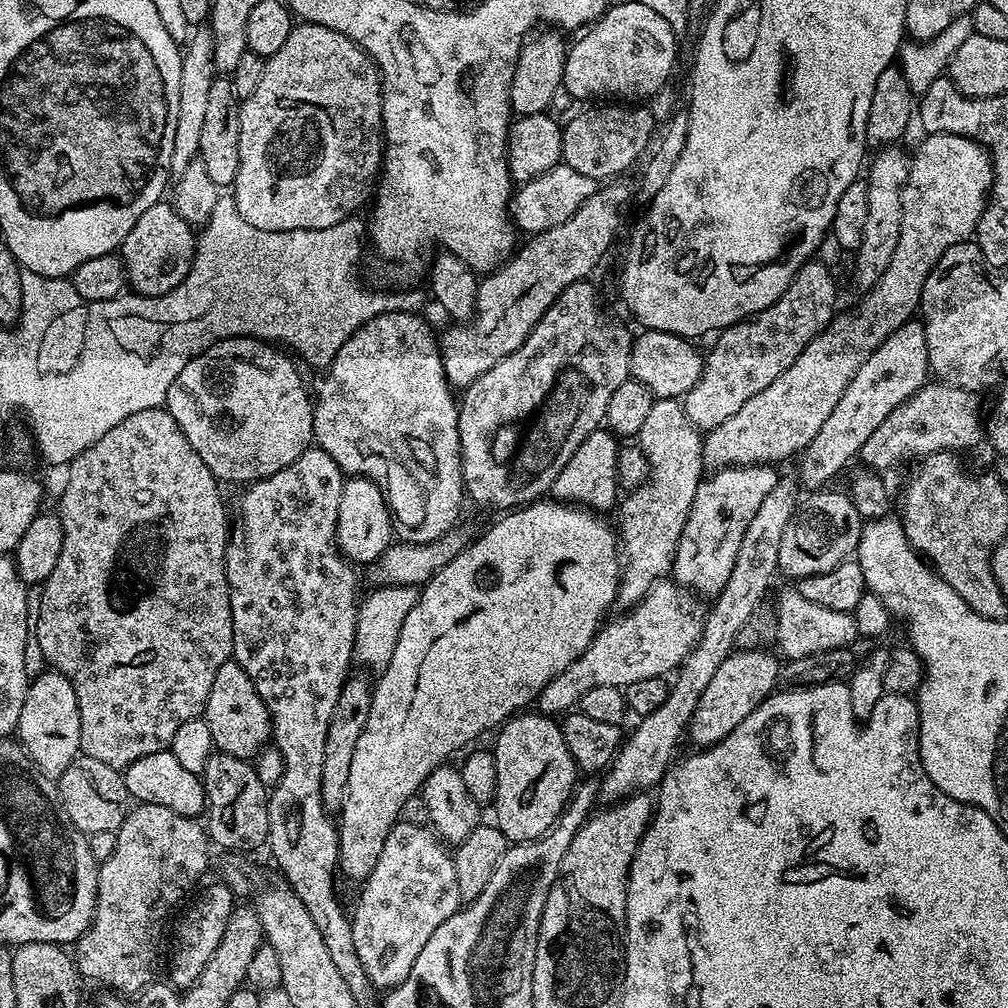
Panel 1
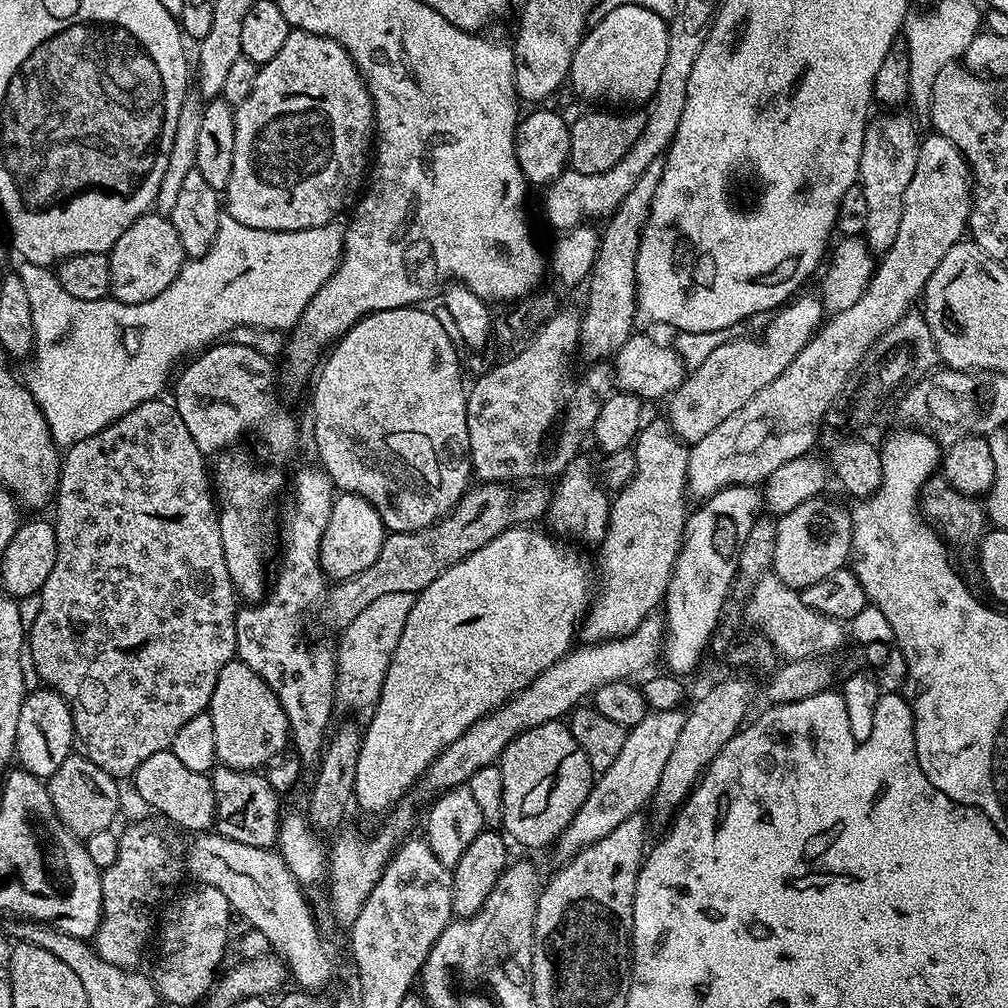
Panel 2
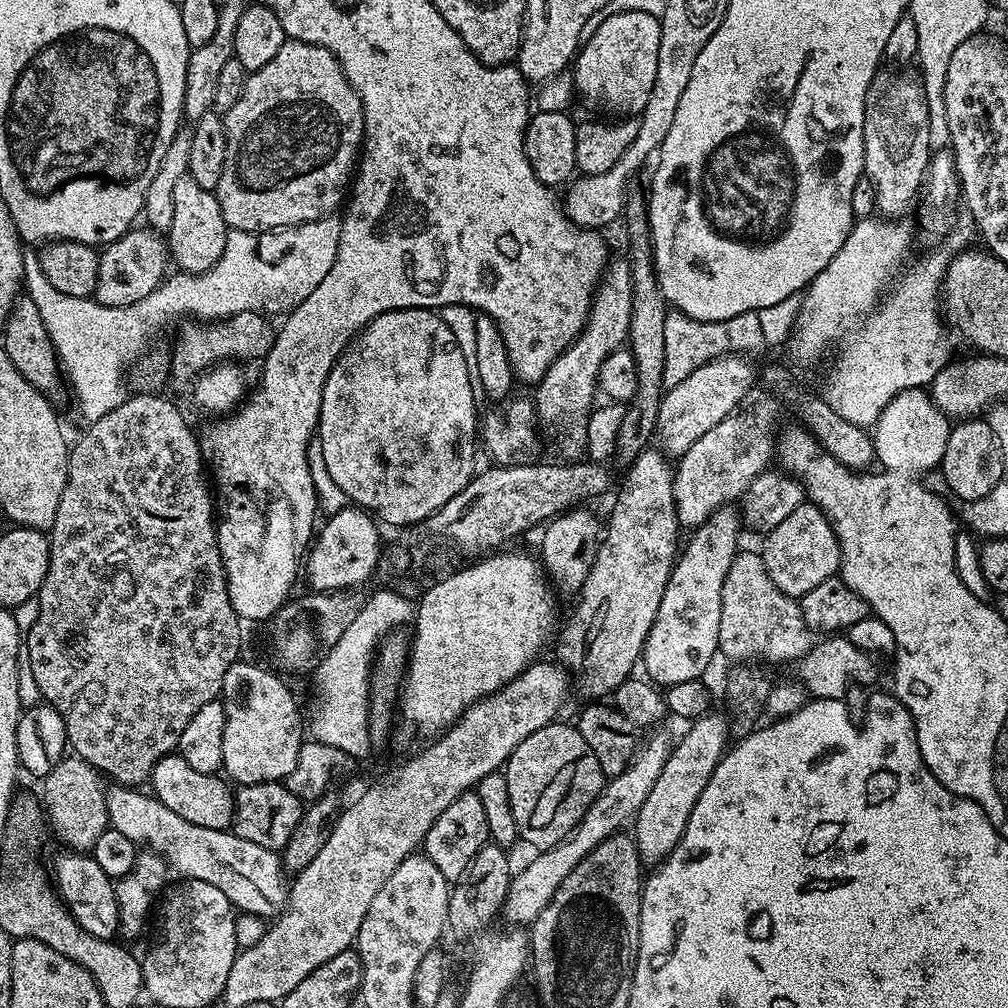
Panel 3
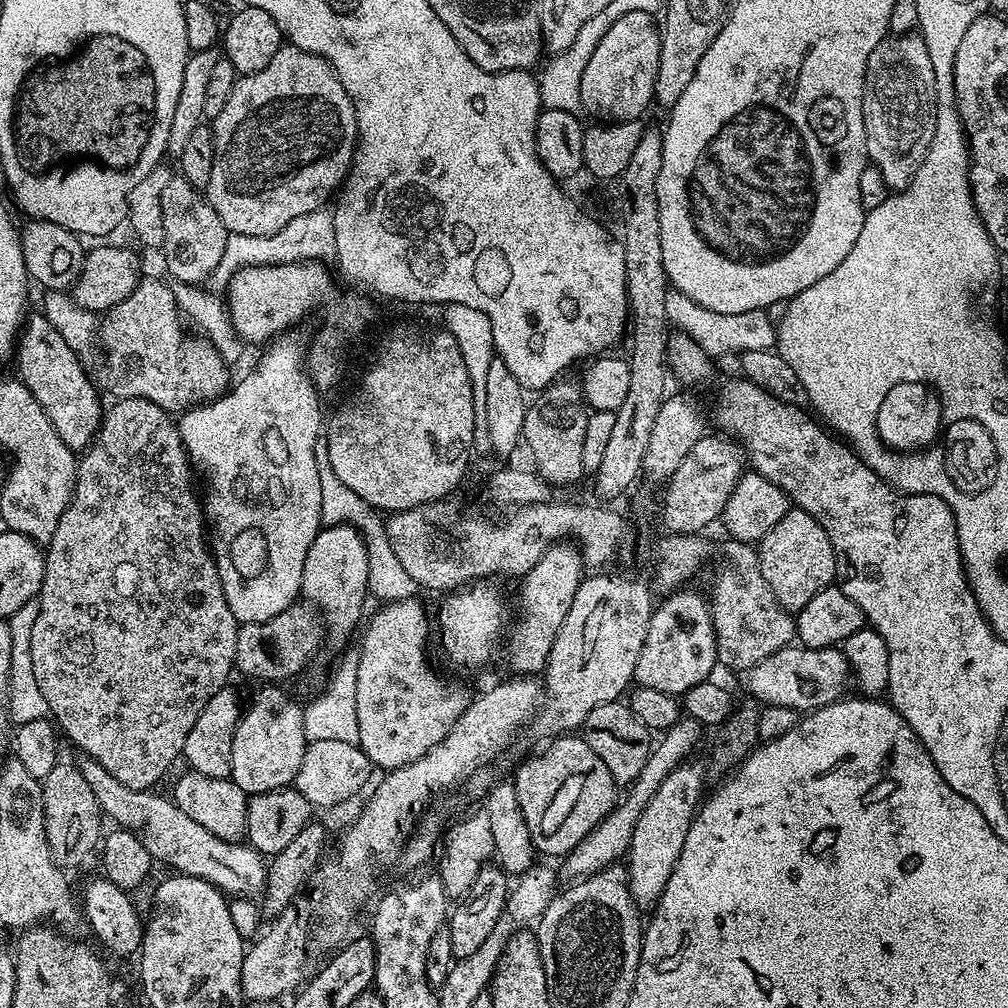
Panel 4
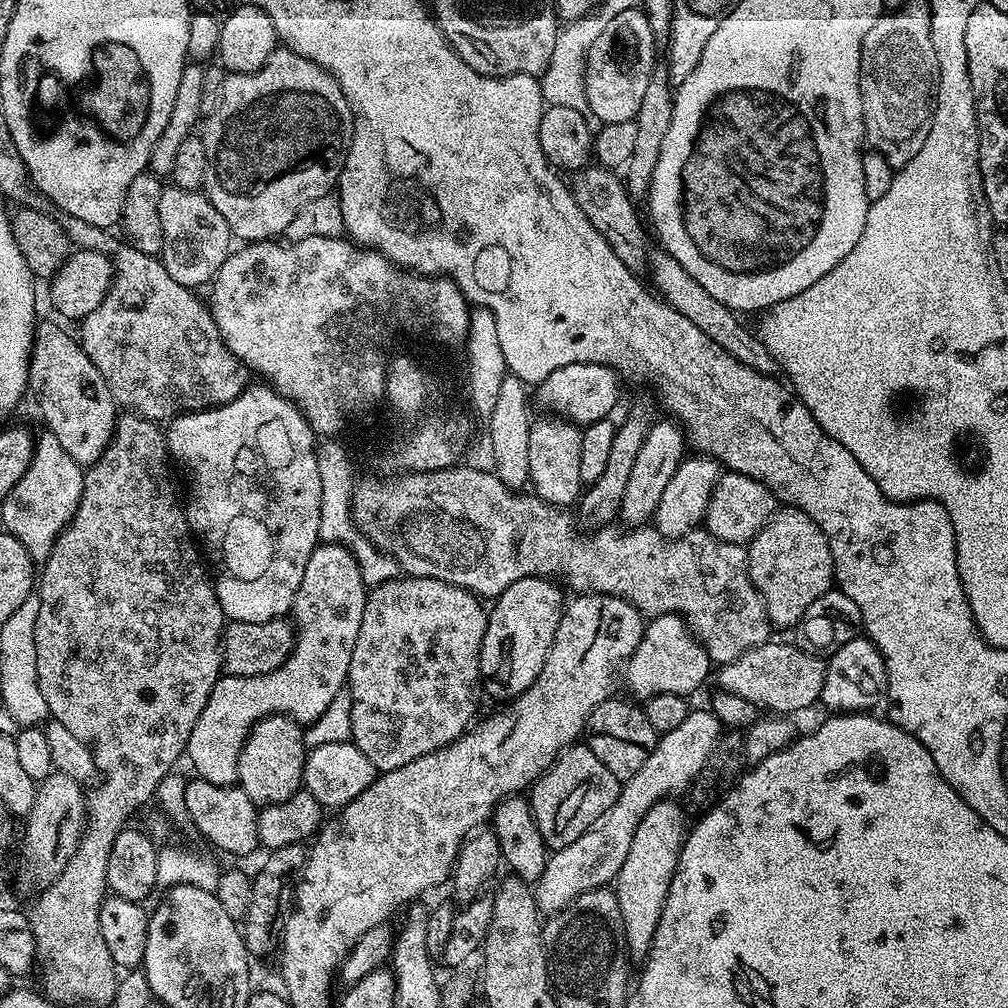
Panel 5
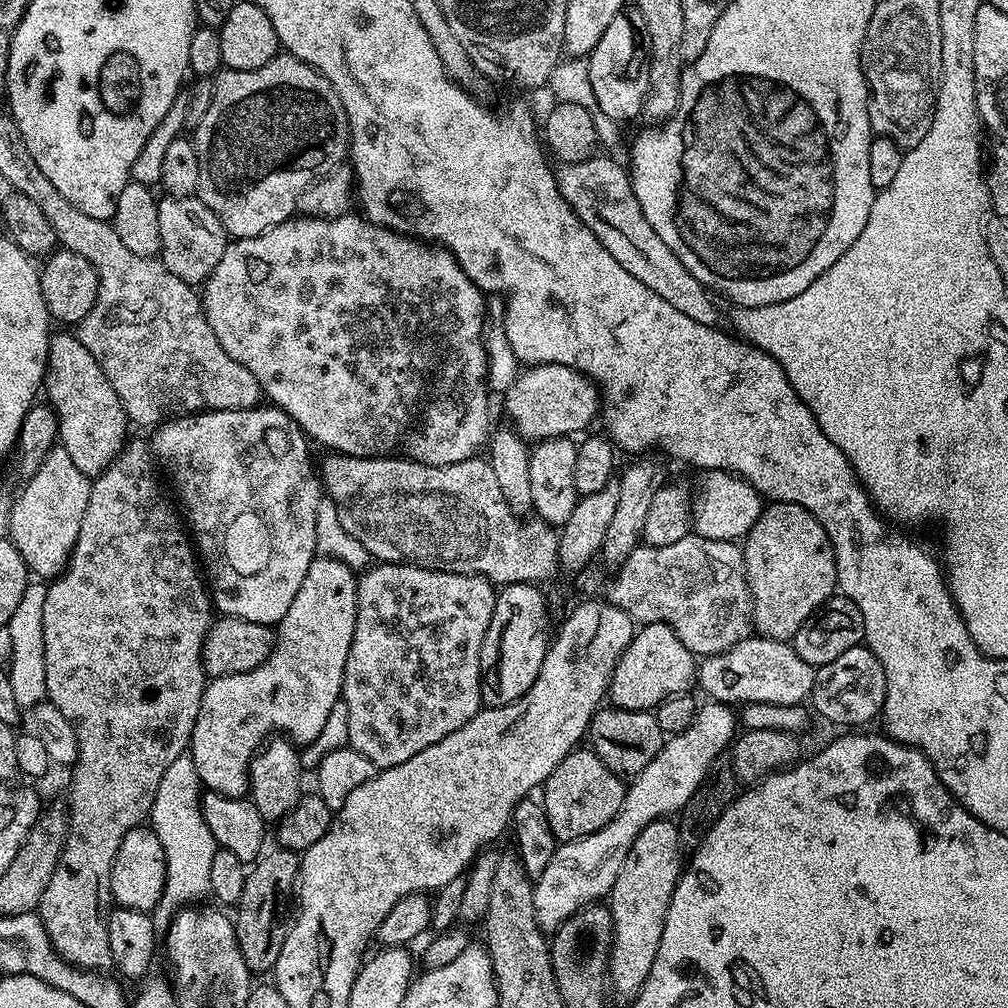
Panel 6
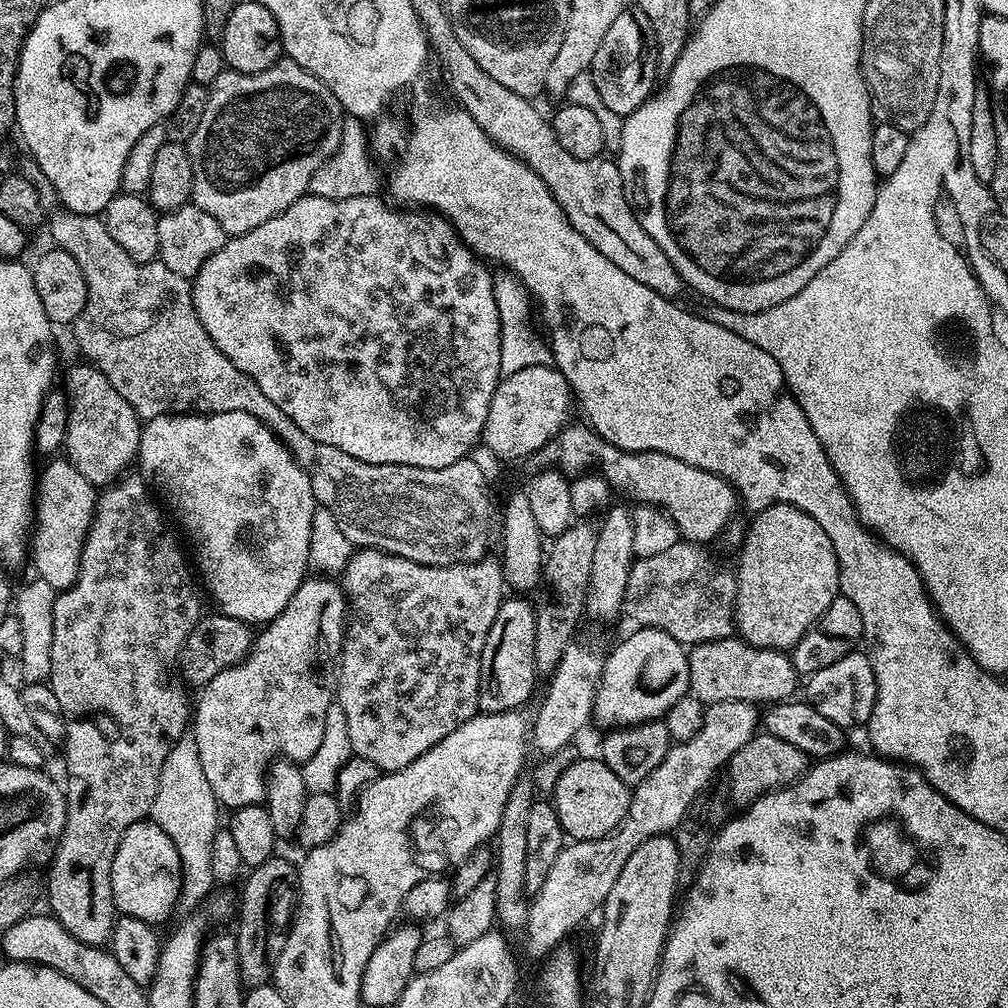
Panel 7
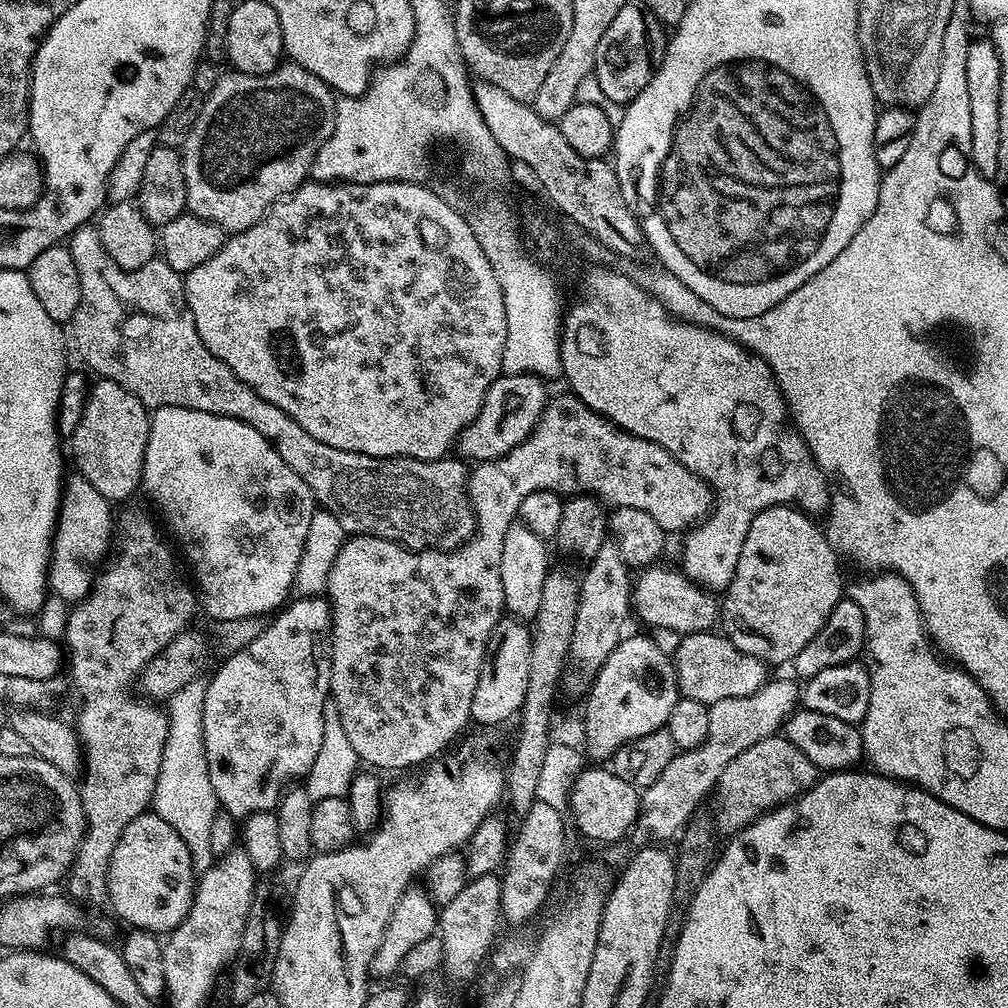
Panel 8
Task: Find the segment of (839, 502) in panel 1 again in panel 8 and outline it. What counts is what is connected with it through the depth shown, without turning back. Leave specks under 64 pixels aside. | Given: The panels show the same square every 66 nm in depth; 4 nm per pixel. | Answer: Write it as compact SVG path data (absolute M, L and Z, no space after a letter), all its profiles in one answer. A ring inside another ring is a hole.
M776 504L757 514L754 522L750 522L750 530L746 530L746 538L740 543L738 566L734 570L734 578L723 593L724 600L722 596L718 624L723 635L727 636L730 642L734 642L734 646L738 646L738 650L742 650L742 654L754 654L754 658L764 661L769 666L784 664L787 660L788 663L795 661L798 650L802 650L802 646L806 646L806 642L810 642L810 638L814 638L814 634L818 634L818 630L822 630L826 618L830 618L830 610L834 610L834 606L842 599L842 593L846 588L846 580L840 577L840 564L836 561L838 559L837 551L829 542L827 531L821 525L819 528L812 520L815 519L809 513L786 504Z

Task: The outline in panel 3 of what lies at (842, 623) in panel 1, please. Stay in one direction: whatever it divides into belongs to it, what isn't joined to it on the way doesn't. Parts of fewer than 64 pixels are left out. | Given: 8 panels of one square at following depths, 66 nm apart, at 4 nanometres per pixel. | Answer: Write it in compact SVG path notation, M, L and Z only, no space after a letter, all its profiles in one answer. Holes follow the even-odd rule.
M737 551L722 590L722 622L718 630L719 655L732 660L731 662L760 662L763 656L772 664L784 664L787 660L796 662L811 651L814 645L812 636L814 637L813 629L808 627L806 618L802 618L799 603L793 597L782 594L782 590L778 590L774 582L770 582L763 555L759 551Z

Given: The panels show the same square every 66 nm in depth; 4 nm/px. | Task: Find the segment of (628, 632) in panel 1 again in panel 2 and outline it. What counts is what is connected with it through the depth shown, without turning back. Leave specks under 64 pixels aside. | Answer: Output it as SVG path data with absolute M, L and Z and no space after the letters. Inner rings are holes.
M653 614L641 622L638 630L629 636L619 636L617 640L605 640L598 644L587 643L584 648L577 647L554 666L550 666L530 686L526 686L517 696L507 700L498 710L482 717L458 742L450 742L435 762L428 767L426 781L435 790L447 790L467 785L468 779L482 766L496 764L504 748L518 734L534 726L542 726L551 720L567 717L581 702L587 701L598 686L606 682L636 678L639 672L647 673L652 663L659 661L665 647L666 620L663 615Z

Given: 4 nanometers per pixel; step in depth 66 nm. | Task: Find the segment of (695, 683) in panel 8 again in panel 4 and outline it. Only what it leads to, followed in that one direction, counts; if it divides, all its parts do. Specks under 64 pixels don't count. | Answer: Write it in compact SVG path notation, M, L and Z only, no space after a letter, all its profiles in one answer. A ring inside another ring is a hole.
M796 644L779 648L770 658L758 662L743 673L744 684L748 687L747 695L751 699L767 706L786 706L797 712L815 711L843 695L843 688L850 678L848 660L841 649L805 648Z

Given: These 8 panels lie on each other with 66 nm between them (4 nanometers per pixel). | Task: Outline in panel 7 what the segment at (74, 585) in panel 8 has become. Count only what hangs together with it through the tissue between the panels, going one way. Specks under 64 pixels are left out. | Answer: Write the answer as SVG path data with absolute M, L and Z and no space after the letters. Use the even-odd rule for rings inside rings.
M52 458L43 465L38 476L38 487L34 501L34 527L30 532L30 564L36 567L35 575L44 579L53 588L69 588L80 573L80 555L84 549L84 538L96 517L97 489L66 458Z

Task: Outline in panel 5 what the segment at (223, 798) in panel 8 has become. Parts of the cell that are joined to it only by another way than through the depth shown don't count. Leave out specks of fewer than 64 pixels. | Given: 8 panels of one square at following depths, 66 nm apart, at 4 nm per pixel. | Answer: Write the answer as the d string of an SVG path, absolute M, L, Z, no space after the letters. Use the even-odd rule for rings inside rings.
M317 544L310 554L310 562L306 562L306 574L302 574L302 582L298 582L298 594L292 603L290 616L294 621L294 643L284 665L261 676L221 675L214 690L210 690L206 707L202 709L202 714L198 714L194 730L190 730L186 749L186 760L192 763L196 771L193 773L199 779L215 784L235 785L242 746L250 730L262 718L287 714L297 724L307 726L326 714L326 706L334 702L338 693L345 691L348 683L350 654L354 654L354 642L358 642L358 630L362 630L362 610L367 601L366 585L358 570L358 562L354 562L354 554L337 544Z

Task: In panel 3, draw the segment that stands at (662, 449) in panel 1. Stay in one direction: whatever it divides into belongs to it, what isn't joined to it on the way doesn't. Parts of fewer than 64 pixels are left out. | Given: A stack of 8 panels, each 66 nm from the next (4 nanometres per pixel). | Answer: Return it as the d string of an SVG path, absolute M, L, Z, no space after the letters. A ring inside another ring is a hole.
M649 446L625 472L628 473L624 476L624 485L621 486L620 493L619 488L615 493L616 501L612 504L612 513L608 516L608 524L606 520L600 546L596 550L596 561L578 593L581 600L577 602L568 625L559 629L558 639L555 641L555 659L573 677L580 676L580 692L584 696L592 696L588 698L611 697L616 688L635 673L632 672L635 668L637 671L644 654L644 643L656 621L662 594L672 577L672 566L678 555L676 535L682 532L674 506L674 468L669 457Z

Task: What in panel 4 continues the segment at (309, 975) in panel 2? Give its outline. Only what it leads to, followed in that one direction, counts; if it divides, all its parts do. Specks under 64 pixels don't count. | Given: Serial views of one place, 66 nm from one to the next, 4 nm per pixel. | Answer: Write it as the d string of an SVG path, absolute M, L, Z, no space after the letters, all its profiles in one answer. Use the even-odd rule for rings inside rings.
M81 755L78 767L82 778L94 790L101 813L113 820L117 829L134 834L142 846L152 855L153 861L169 864L173 873L193 876L219 888L224 894L236 898L256 898L263 893L266 875L266 860L255 848L244 842L219 840L198 826L194 818L182 814L178 806L167 795L159 796L156 790L131 788L118 782L114 774L107 772L92 756Z

